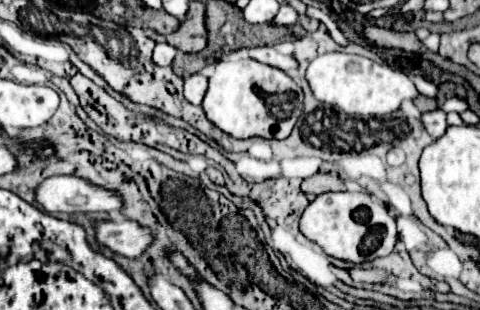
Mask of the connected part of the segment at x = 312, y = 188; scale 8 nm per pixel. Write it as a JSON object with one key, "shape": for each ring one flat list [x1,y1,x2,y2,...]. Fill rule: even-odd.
{"shape":[[316,173,302,183,306,195,322,195,328,191,344,191,344,181,336,173]]}

